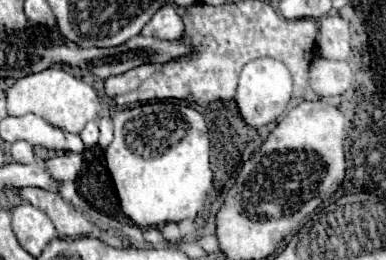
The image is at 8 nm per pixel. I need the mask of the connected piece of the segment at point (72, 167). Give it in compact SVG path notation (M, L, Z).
M63 153L53 159L45 159L45 167L55 181L73 181L81 169L81 155Z

